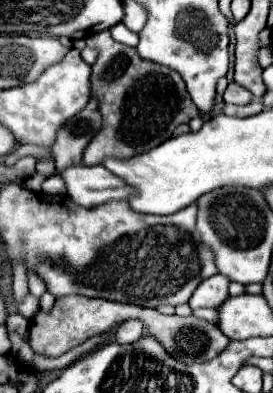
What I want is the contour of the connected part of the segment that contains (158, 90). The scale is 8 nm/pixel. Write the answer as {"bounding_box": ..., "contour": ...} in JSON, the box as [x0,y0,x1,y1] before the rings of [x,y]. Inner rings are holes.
{"bounding_box":[84,30,198,166],"contour":[[[110,30],[88,36],[86,46],[98,52],[90,80],[92,94],[100,98],[100,110],[104,116],[102,132],[98,132],[84,150],[86,166],[102,164],[106,158],[126,160],[144,154],[168,140],[176,126],[198,116],[198,108],[176,70],[140,58],[136,48],[114,42]]]}

